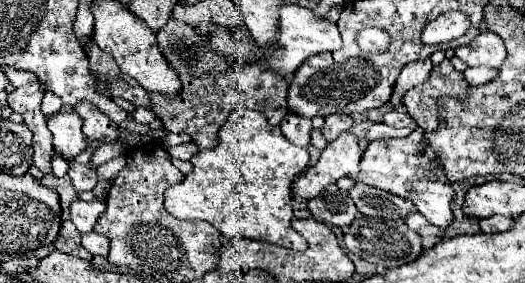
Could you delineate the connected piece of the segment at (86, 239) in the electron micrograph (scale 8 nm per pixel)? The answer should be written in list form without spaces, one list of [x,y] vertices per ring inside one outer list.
[[[88,232],[88,234],[82,234],[82,246],[92,252],[94,256],[98,254],[108,254],[108,248],[110,248],[110,240],[102,234],[96,234],[96,232]]]

